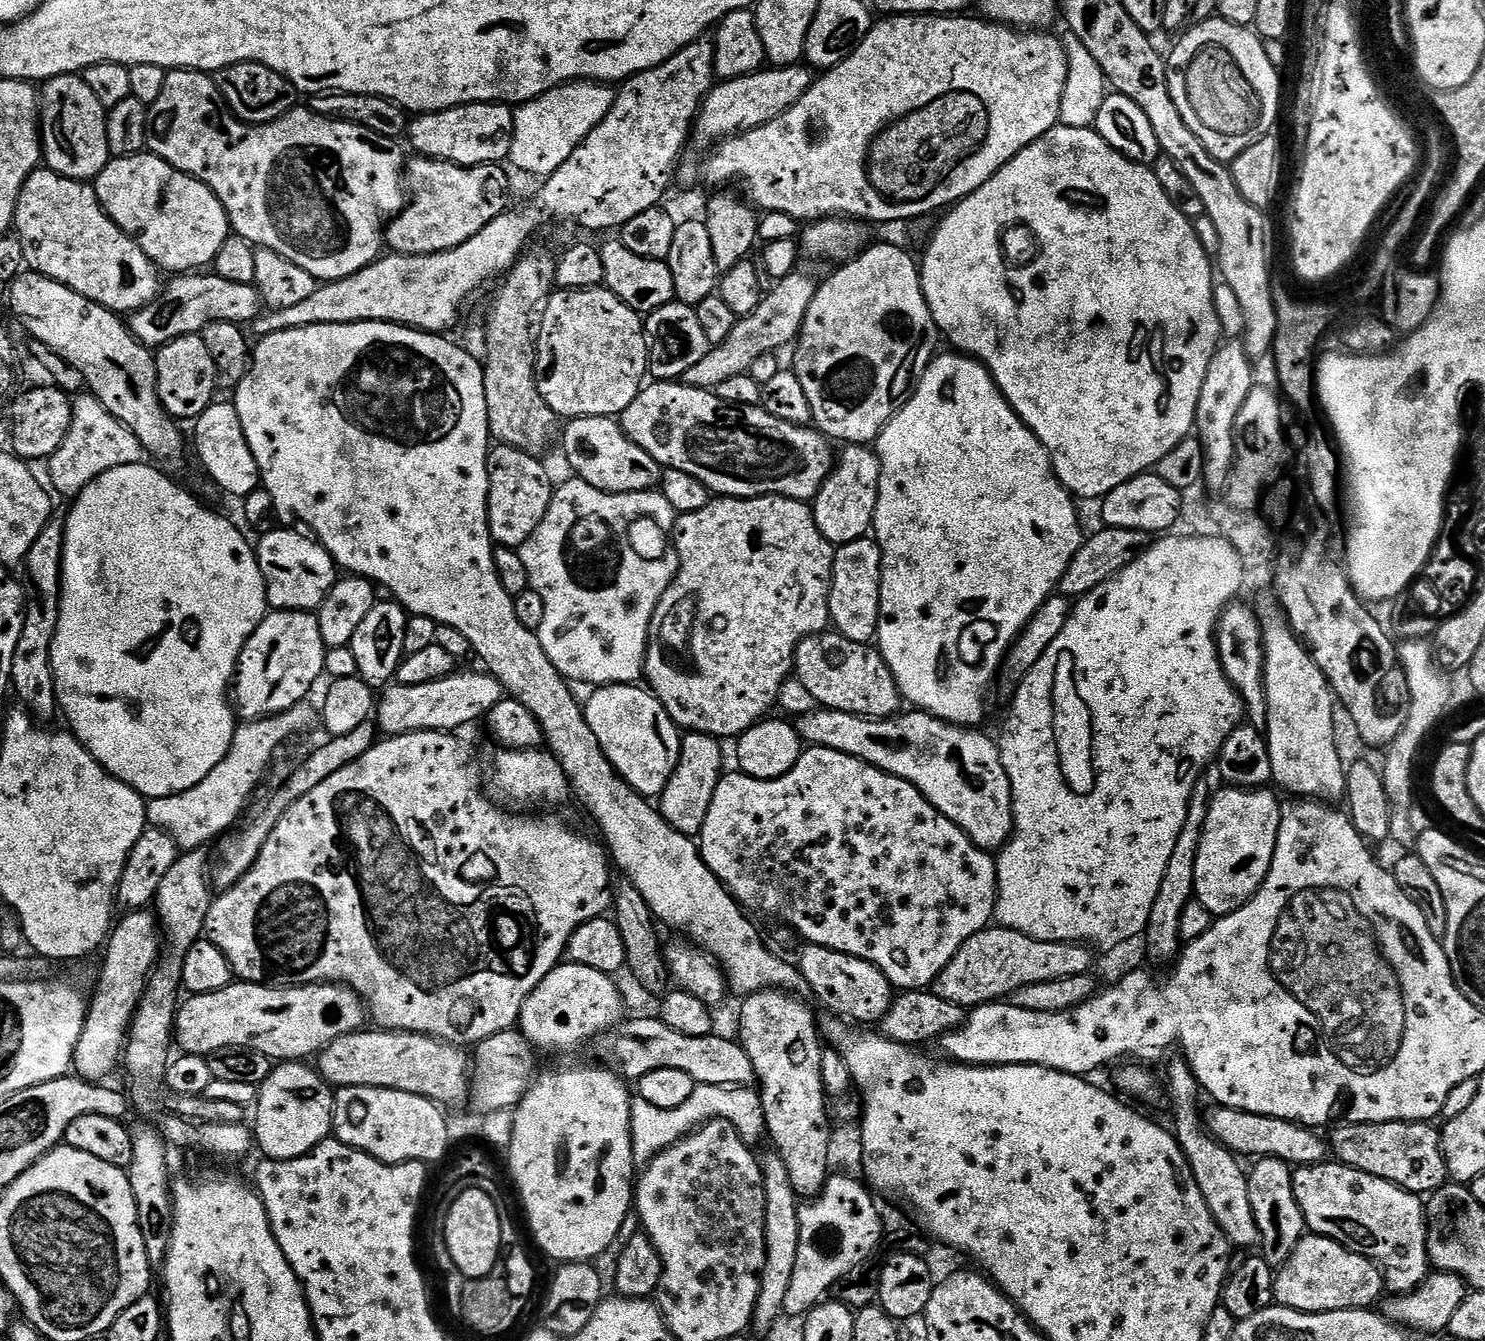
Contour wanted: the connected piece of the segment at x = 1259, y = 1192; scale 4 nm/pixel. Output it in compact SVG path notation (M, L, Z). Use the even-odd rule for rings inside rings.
M1261 1157L1248 1172L1250 1206L1253 1207L1255 1224L1258 1226L1259 1249L1265 1262L1273 1268L1279 1268L1289 1260L1290 1254L1303 1239L1307 1224L1301 1207L1294 1198L1293 1169L1284 1160Z

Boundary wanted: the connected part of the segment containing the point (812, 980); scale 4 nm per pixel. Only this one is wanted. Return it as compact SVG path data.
M809 943L807 947L798 959L798 967L809 989L812 987L813 992L828 1007L842 1015L839 1017L864 1024L860 1026L875 1025L872 1024L875 1020L876 1023L883 1021L884 1015L892 1008L894 989L882 970L862 958L823 948L821 944Z

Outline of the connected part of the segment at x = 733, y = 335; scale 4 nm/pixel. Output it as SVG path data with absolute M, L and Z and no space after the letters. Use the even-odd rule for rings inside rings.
M797 270L786 278L775 281L774 287L776 289L761 299L754 312L737 319L734 330L730 330L726 342L711 345L706 358L702 358L694 366L690 366L690 370L686 370L682 377L683 383L689 384L691 388L714 390L729 378L747 374L750 366L754 366L755 360L762 358L762 354L779 353L780 348L786 347L788 343L789 347L799 337L806 310L810 310L810 302L818 287L817 281L812 281L810 273Z

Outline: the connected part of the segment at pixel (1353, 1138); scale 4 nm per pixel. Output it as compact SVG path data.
M1391 1120L1381 1124L1346 1124L1331 1129L1330 1152L1341 1164L1357 1168L1374 1178L1382 1178L1386 1182L1396 1184L1407 1192L1431 1194L1449 1183L1448 1167L1444 1157L1444 1141L1439 1127L1432 1122L1418 1120Z

